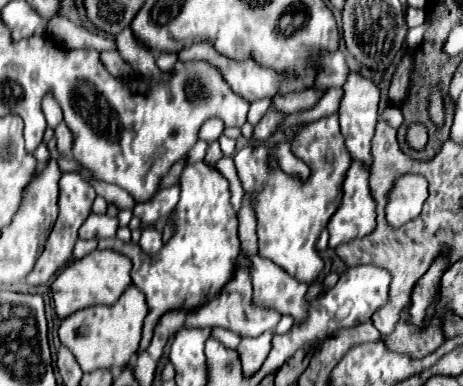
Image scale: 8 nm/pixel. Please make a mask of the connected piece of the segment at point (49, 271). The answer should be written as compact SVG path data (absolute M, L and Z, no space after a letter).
M64 172L62 178L60 178L60 182L58 182L58 186L60 186L60 196L58 196L58 208L60 208L60 212L58 212L58 220L56 220L56 224L54 224L54 228L52 228L48 240L46 240L44 252L40 254L40 258L38 258L38 262L36 262L36 266L34 266L34 270L26 276L26 282L32 284L32 286L44 284L44 282L50 280L66 262L70 262L74 244L78 242L78 228L84 224L84 220L86 220L88 214L92 212L92 202L94 202L94 198L96 198L94 188L88 186L88 184L82 180L80 172Z

